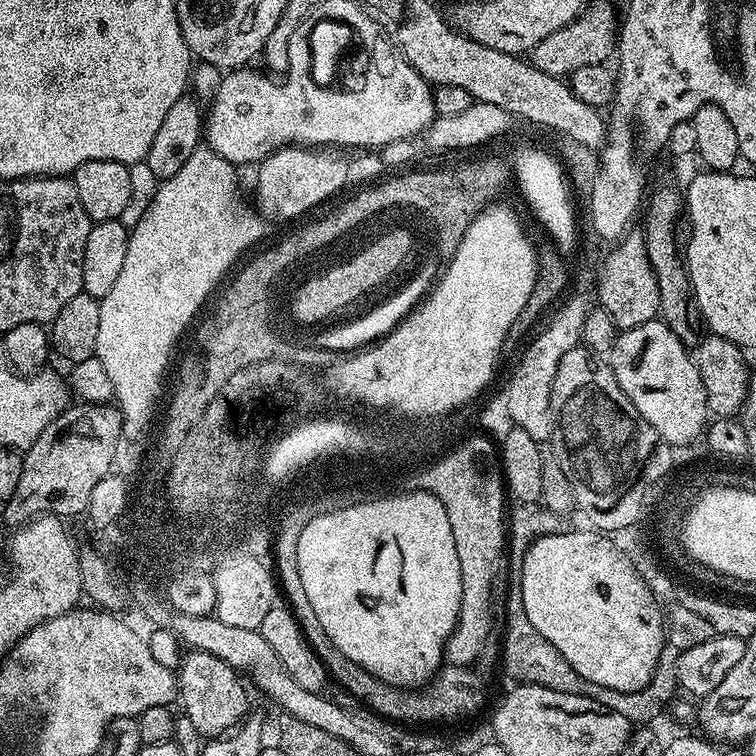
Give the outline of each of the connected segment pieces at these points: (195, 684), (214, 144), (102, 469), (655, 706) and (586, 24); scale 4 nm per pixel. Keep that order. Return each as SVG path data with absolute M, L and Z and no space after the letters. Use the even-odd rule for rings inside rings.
M192 650L181 659L178 669L178 700L184 703L183 715L194 722L194 730L198 730L200 737L215 738L231 732L249 715L248 692L240 680L243 680L241 673L222 662L222 658L214 658L214 654Z
M294 30L294 34L288 40L288 70L283 73L284 80L279 84L279 79L265 74L263 71L251 72L251 67L245 66L239 70L232 70L220 84L212 105L206 108L203 139L207 147L213 148L226 162L241 166L244 164L259 164L272 152L289 146L343 146L363 150L372 148L379 150L385 144L395 140L404 140L415 136L437 119L438 113L433 101L433 89L428 81L422 79L414 70L414 66L406 65L406 74L390 74L390 90L374 90L364 94L350 94L350 96L338 96L344 92L334 92L324 88L314 88L308 80L308 64L312 66L312 46L306 44L304 34Z
M76 402L76 405L66 407L60 416L54 418L42 430L37 441L23 453L22 479L14 489L12 497L3 505L4 520L9 524L9 529L15 530L41 514L69 518L68 516L76 516L79 512L80 515L87 513L90 494L94 491L94 486L98 486L98 482L102 482L102 478L112 472L115 446L119 442L122 428L123 418L120 409L111 403Z
M508 572L508 600L504 603L503 623L508 623L504 628L504 668L513 676L513 681L522 684L537 684L546 686L550 690L562 690L566 694L578 694L606 706L606 710L614 710L614 714L622 714L627 720L648 722L655 712L660 712L664 704L673 703L672 695L678 692L678 658L682 651L681 645L665 642L656 663L652 680L641 692L627 692L610 690L610 686L598 686L598 682L586 682L538 630L534 630L534 622L526 618L526 606L522 606L522 572Z
M589 3L580 16L562 30L554 30L547 38L542 38L530 53L530 62L538 70L551 76L568 78L576 68L591 64L604 64L607 56L613 55L618 44L618 12L608 4Z

